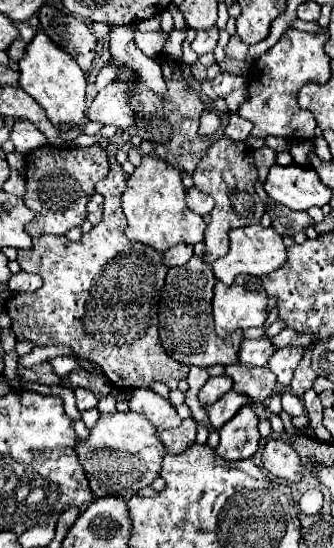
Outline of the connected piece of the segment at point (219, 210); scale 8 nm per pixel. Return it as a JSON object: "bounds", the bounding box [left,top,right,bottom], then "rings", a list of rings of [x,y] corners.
{"bounds":[194,138,264,264],"rings":[[[220,138],[220,140],[216,140],[210,146],[208,154],[200,160],[200,164],[198,164],[196,172],[194,172],[194,186],[198,190],[210,194],[214,198],[214,202],[216,202],[212,212],[210,212],[212,220],[210,220],[210,224],[206,228],[206,240],[204,240],[206,248],[204,248],[204,256],[202,258],[204,258],[206,264],[212,264],[218,258],[222,258],[224,254],[228,254],[228,232],[230,230],[240,228],[240,226],[252,226],[252,224],[260,222],[260,218],[264,214],[264,202],[256,194],[256,188],[254,188],[256,180],[258,180],[258,172],[256,172],[256,166],[254,166],[254,156],[252,156],[252,150],[246,148],[244,142],[232,142],[230,138]]]}

